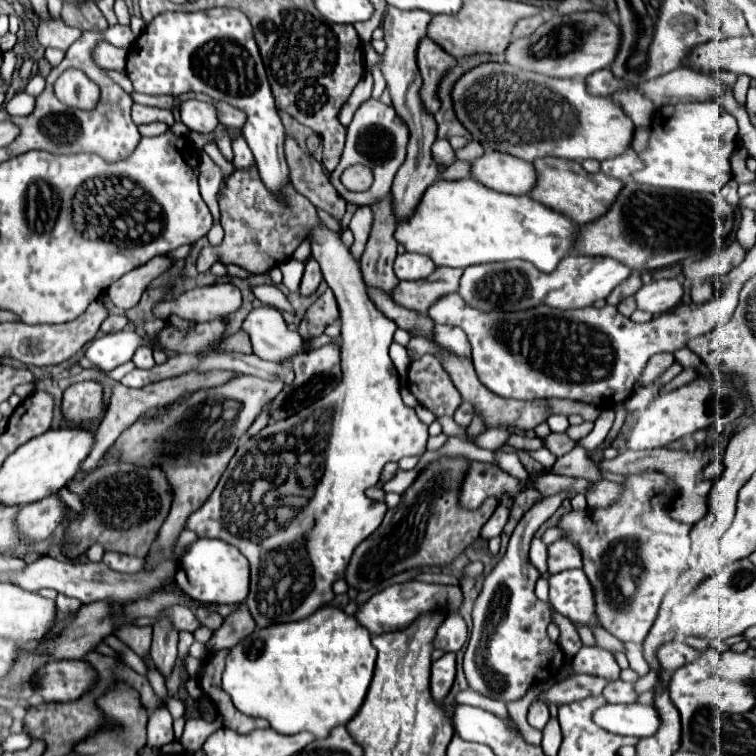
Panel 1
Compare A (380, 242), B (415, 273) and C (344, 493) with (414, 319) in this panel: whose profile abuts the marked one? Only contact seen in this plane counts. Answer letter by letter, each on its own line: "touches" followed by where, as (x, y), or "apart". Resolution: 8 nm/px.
A: touches (381, 291)
B: apart
C: touches (380, 309)

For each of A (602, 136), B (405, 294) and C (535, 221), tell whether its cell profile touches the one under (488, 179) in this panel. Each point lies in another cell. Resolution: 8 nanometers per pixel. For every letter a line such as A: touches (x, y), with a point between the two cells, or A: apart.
A: touches (510, 155)
B: apart
C: touches (495, 189)

